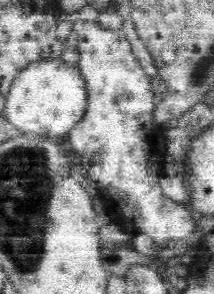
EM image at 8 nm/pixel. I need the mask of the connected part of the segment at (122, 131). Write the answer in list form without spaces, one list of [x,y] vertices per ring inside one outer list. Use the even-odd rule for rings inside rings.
[[[77,19],[73,22],[73,30],[79,35],[78,47],[81,55],[78,67],[83,72],[84,78],[87,81],[86,85],[88,93],[87,110],[84,119],[82,119],[78,124],[75,124],[75,126],[72,127],[65,136],[65,138],[70,141],[70,146],[72,146],[74,154],[78,156],[78,164],[73,167],[77,178],[82,182],[96,183],[95,188],[97,189],[97,194],[101,198],[102,204],[104,204],[106,209],[110,211],[114,218],[116,218],[116,222],[120,224],[122,229],[124,229],[128,239],[134,238],[134,236],[138,235],[146,235],[146,237],[152,241],[154,250],[159,250],[160,248],[164,248],[164,244],[166,244],[166,242],[170,242],[170,240],[174,238],[188,238],[192,235],[194,230],[194,223],[192,223],[190,213],[188,213],[186,208],[184,208],[184,204],[181,205],[166,198],[166,195],[161,189],[159,183],[160,179],[164,176],[164,165],[167,160],[167,153],[162,150],[162,148],[164,148],[164,136],[162,136],[162,134],[158,134],[158,132],[156,132],[156,127],[152,126],[152,116],[155,112],[155,105],[153,103],[153,90],[151,87],[150,77],[146,74],[144,68],[138,62],[138,59],[134,57],[130,43],[126,39],[126,35],[122,29],[118,28],[116,30],[108,30],[107,28],[99,27],[94,21],[87,22]]]

